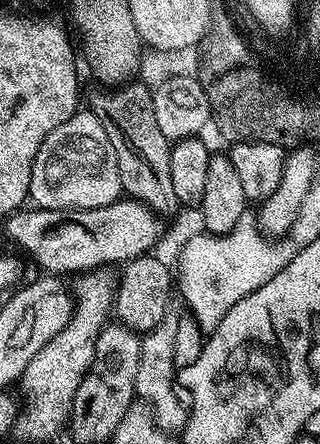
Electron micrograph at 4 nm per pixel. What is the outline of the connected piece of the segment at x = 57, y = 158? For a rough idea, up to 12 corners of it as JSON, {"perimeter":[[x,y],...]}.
{"perimeter":[[77,110],[42,141],[28,199],[85,211],[121,198],[102,121]]}

